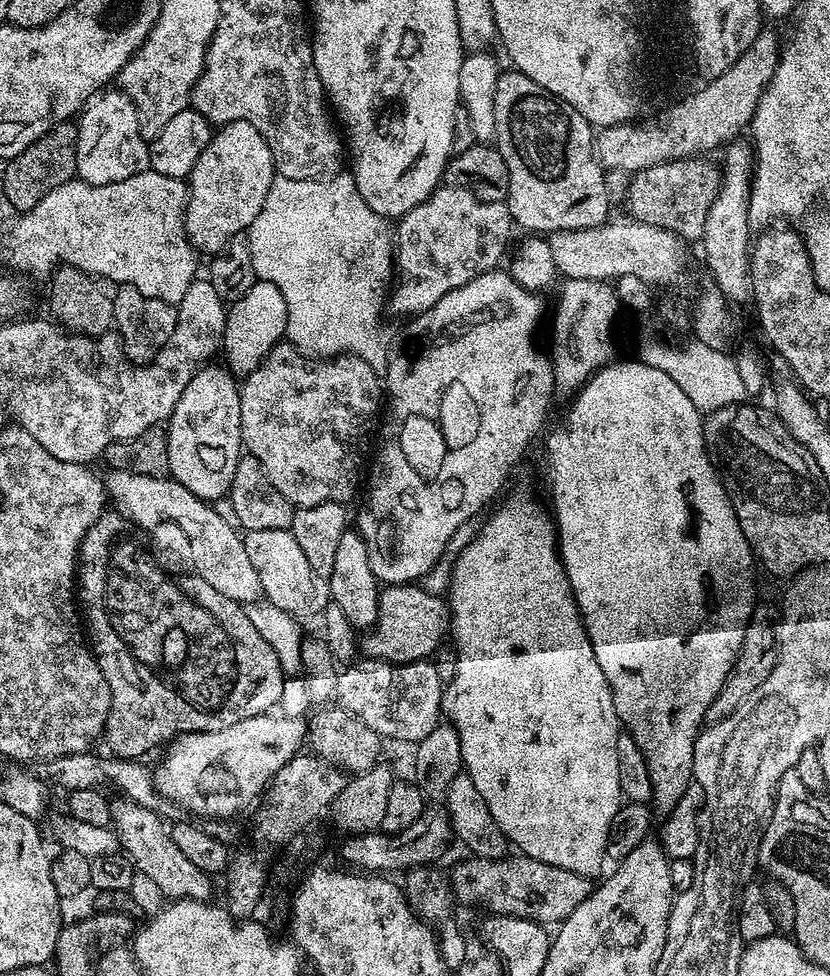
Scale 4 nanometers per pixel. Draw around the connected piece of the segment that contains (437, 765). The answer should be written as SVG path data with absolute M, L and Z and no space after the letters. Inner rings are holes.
M440 722L413 749L414 776L413 783L422 791L425 806L417 820L408 828L395 834L384 834L384 844L388 844L388 864L382 864L384 872L410 870L433 863L448 838L452 836L450 818L446 807L447 788L452 778L462 770L461 742L455 727L447 722Z

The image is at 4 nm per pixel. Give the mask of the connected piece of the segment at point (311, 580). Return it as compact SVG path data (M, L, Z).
M289 529L254 530L245 533L242 539L267 603L297 618L317 617L323 613L326 605L331 603L328 579L314 574L302 546L298 545Z

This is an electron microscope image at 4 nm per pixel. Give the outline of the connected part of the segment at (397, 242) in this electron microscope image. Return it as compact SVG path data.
M441 186L431 192L421 204L415 204L405 216L399 217L394 228L394 272L398 277L394 288L395 310L407 314L425 312L450 290L464 286L482 272L493 271L506 250L511 228L514 221L503 201L486 202L470 194L470 190L451 186Z

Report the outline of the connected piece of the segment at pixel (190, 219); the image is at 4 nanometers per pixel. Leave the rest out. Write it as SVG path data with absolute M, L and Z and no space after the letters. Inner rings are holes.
M239 120L223 125L202 150L191 175L186 180L189 197L184 205L184 235L197 253L221 252L230 242L230 238L247 233L254 218L258 218L258 210L262 210L262 202L266 202L266 194L275 176L276 167L272 161L270 146L266 138L262 138L262 134L258 134L258 130L250 126L250 122Z

